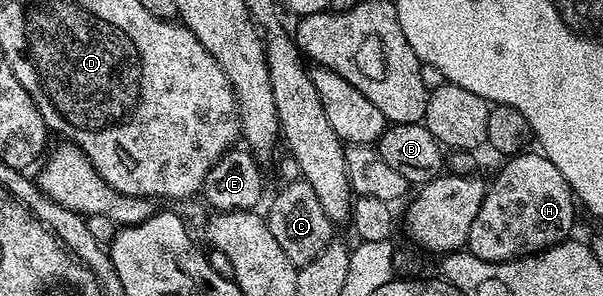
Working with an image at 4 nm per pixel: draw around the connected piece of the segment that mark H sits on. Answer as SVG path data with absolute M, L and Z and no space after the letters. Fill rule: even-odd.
M525 150L517 155L509 156L503 161L500 173L487 185L482 206L478 206L478 215L474 218L474 226L470 226L470 238L467 251L473 252L486 262L506 262L517 260L519 256L533 256L535 252L545 252L555 244L560 244L573 235L572 227L576 224L576 208L578 201L572 194L572 187L562 178L558 166L550 162L536 150Z

